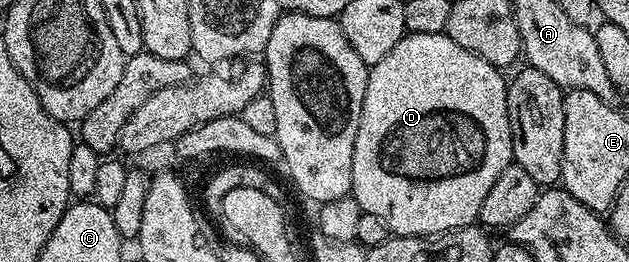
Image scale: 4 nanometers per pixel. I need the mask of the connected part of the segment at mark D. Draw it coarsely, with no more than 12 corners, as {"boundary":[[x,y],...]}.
{"boundary":[[403,34],[369,73],[352,198],[471,226],[514,158],[507,76]]}

